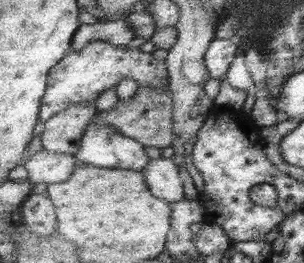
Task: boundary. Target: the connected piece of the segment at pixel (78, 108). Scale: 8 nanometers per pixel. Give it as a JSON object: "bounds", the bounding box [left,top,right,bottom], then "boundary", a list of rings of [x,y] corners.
{"bounds":[41,104,98,155],"boundary":[[[91,104],[71,105],[45,123],[41,139],[43,148],[51,152],[76,155],[88,126],[98,113]]]}

